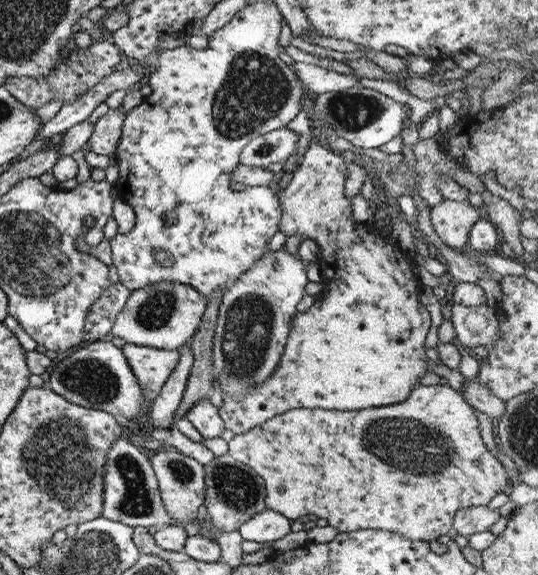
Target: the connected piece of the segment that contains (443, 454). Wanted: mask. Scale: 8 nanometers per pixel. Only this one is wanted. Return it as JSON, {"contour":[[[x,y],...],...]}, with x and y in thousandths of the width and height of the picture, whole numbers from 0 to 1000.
{"contour":[[[810,668],[810,671],[784,671],[770,675],[766,682],[762,682],[762,689],[755,692],[755,696],[747,696],[743,703],[721,703],[719,706],[703,706],[703,710],[677,710],[665,711],[664,715],[617,715],[617,713],[602,713],[595,710],[550,710],[550,713],[539,713],[535,717],[528,717],[528,720],[520,720],[517,723],[509,723],[509,727],[502,727],[502,730],[494,730],[491,737],[480,739],[476,744],[465,744],[461,751],[454,751],[450,755],[439,755],[435,762],[426,769],[424,791],[437,797],[442,805],[454,805],[457,810],[465,810],[470,814],[487,831],[491,833],[491,842],[494,842],[494,885],[502,885],[513,890],[522,890],[530,901],[535,901],[541,908],[550,903],[558,903],[565,894],[587,894],[593,901],[602,901],[610,906],[610,913],[621,918],[626,918],[632,927],[643,925],[658,925],[662,922],[673,920],[699,920],[699,922],[719,922],[732,923],[734,927],[743,927],[743,930],[751,930],[757,937],[762,939],[790,939],[790,941],[807,941],[816,932],[829,930],[833,922],[842,917],[842,903],[849,887],[855,887],[862,882],[872,880],[900,880],[905,878],[922,859],[929,854],[937,854],[942,849],[942,840],[952,831],[950,824],[946,824],[944,817],[937,814],[937,809],[926,802],[914,788],[903,779],[896,765],[896,758],[892,757],[888,729],[881,720],[881,710],[864,697],[864,692],[846,680],[836,671],[827,670],[822,671],[818,668]]]}

